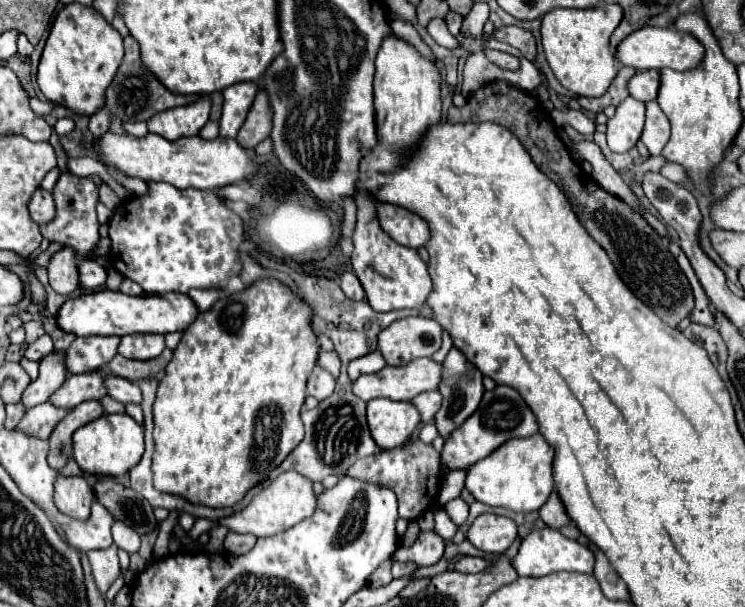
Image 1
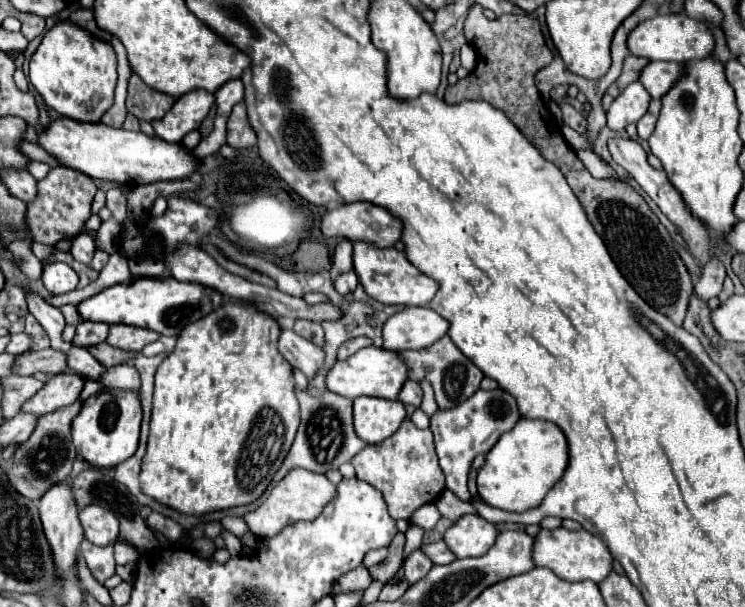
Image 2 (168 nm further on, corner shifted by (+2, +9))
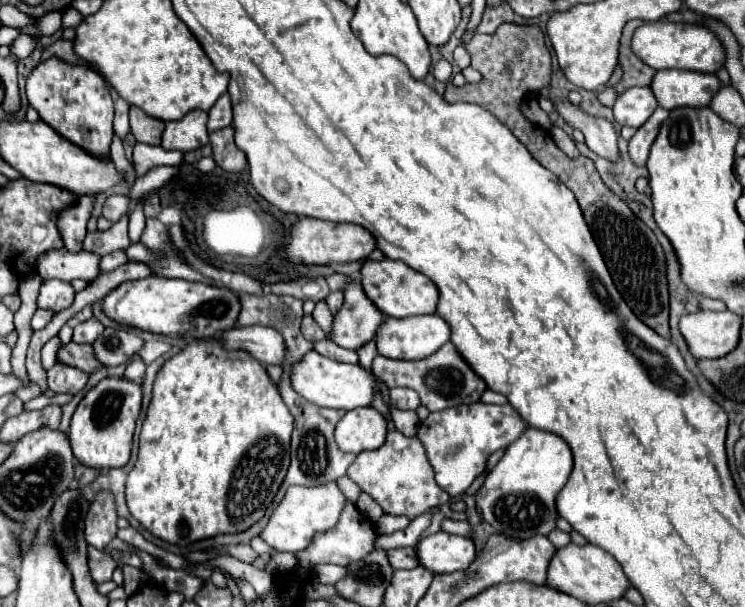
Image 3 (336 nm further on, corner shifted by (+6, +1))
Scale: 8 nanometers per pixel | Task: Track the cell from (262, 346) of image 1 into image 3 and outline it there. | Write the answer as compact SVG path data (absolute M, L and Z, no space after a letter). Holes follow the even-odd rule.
M200 340L200 342L188 344L180 354L166 360L162 370L156 376L152 402L148 406L148 412L146 412L146 418L142 424L142 432L140 432L138 458L136 458L136 464L126 478L126 502L128 502L130 514L150 534L154 534L156 538L160 538L168 544L176 544L180 548L190 546L192 542L198 542L198 540L214 538L218 534L238 534L238 532L248 530L250 526L254 526L264 516L266 508L272 504L272 500L274 500L274 496L276 496L276 492L278 492L278 488L286 476L286 470L290 466L292 428L294 428L294 418L292 418L290 410L286 408L278 388L270 382L264 364L260 364L258 360L250 360L250 356L246 356L246 352L224 350L220 344L216 344L216 340Z

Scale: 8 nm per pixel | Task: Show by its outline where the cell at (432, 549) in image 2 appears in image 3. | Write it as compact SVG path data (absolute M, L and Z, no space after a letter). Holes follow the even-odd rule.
M392 548L386 550L386 558L392 568L416 568L418 560L414 560L414 548Z

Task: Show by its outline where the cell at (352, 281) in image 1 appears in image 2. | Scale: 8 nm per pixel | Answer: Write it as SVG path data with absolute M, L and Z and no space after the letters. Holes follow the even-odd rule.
M350 270L350 272L342 272L342 274L336 278L334 286L336 286L336 290L338 290L340 294L354 292L354 288L358 286L358 276L356 276L356 272L354 272L354 270Z

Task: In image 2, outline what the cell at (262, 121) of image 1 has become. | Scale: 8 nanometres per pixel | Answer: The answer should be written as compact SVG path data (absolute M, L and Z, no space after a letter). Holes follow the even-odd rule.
M240 102L234 106L230 118L228 118L228 144L232 148L252 148L256 144L256 132L252 124L248 122L246 104Z

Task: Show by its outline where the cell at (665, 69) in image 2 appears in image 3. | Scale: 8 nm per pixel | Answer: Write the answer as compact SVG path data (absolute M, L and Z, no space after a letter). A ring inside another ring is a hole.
M664 69L656 72L654 84L650 88L654 96L658 96L658 104L666 110L682 106L704 108L722 88L722 80L716 74Z

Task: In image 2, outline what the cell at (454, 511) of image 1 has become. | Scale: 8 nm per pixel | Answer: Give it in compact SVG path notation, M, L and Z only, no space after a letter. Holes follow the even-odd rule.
M502 388L478 390L474 396L470 396L470 400L458 404L458 408L438 410L430 418L430 430L434 432L436 454L446 476L446 488L452 490L460 500L468 502L470 492L466 488L466 480L474 456L486 454L504 432L514 428L518 420L520 420L520 412L516 412L516 400L512 394L504 392Z

